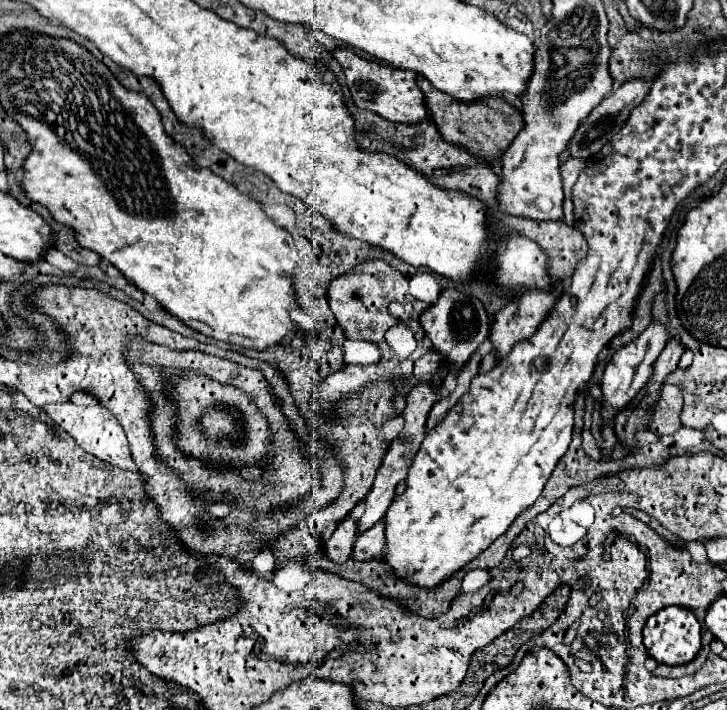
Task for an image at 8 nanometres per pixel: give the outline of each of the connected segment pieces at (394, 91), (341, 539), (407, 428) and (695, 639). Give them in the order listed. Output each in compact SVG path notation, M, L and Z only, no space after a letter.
M350 48L332 50L332 58L342 66L344 74L346 74L350 96L358 108L380 114L382 118L386 118L390 122L414 124L414 122L426 118L428 112L426 112L426 104L424 104L424 94L416 86L416 74L412 74L412 70L392 70L390 66L380 66L378 62L356 56Z
M342 520L340 526L334 530L332 538L326 542L326 556L336 562L336 564L342 564L350 558L350 552L352 552L352 546L356 542L356 524L352 520Z
M418 384L406 398L406 408L404 408L404 428L402 432L398 434L396 440L390 442L388 446L388 452L386 456L382 458L382 464L376 472L376 480L374 480L374 486L372 486L372 492L366 496L366 508L364 508L364 516L356 522L358 524L358 534L364 534L368 528L372 528L386 512L386 508L390 506L392 498L394 498L394 492L396 492L396 486L400 480L406 478L408 474L408 468L412 464L412 456L416 454L416 450L420 448L420 442L424 440L426 436L426 420L428 420L428 412L430 408L434 406L434 402L438 400L438 392L440 388L432 388L428 384Z
M668 606L648 618L644 626L644 646L658 664L688 664L702 646L700 634L700 622L692 610L682 606Z

